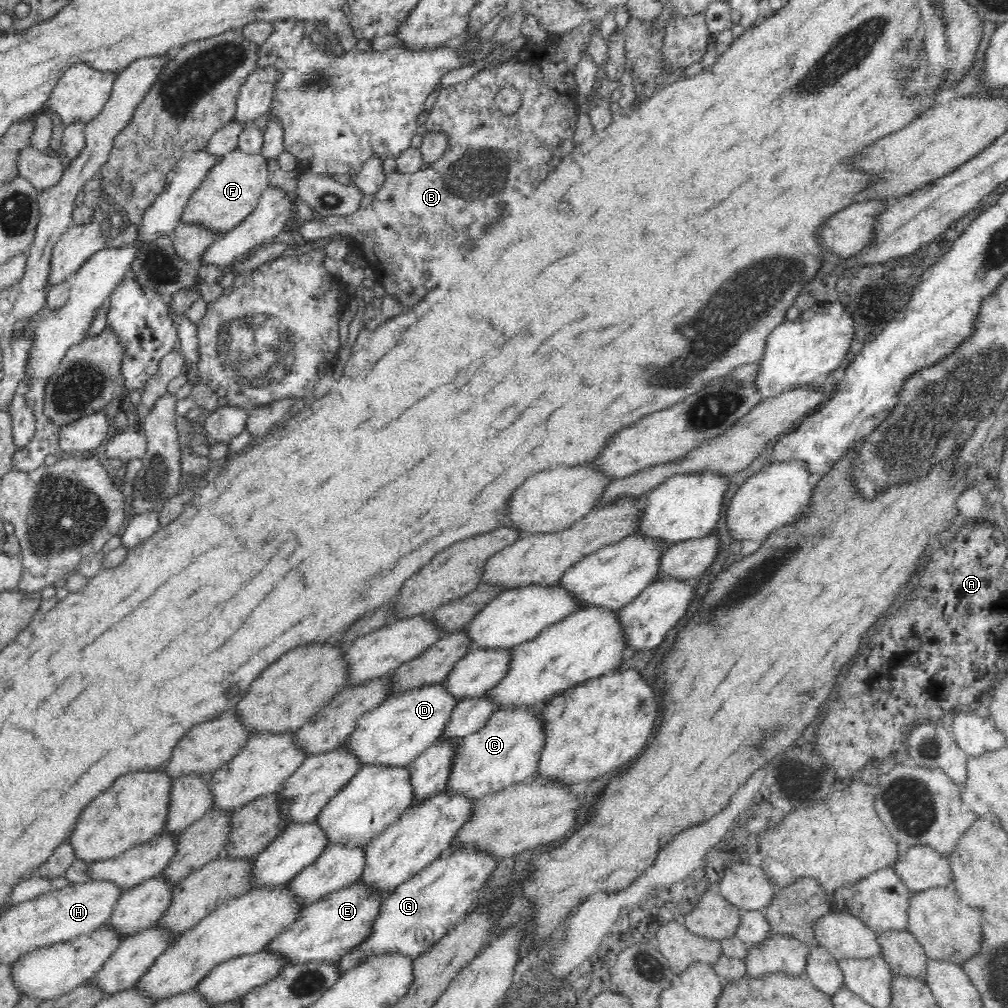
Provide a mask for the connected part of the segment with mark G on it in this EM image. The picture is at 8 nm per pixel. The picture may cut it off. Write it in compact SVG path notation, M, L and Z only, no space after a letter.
M457 851L433 860L410 880L384 896L365 939L334 962L338 975L352 971L374 956L418 958L465 918L488 876L499 869L498 860L479 852Z

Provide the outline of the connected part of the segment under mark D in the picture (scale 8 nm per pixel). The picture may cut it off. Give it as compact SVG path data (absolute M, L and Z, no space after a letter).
M440 683L388 697L380 706L360 716L353 731L342 744L343 748L363 766L406 768L409 762L437 742L456 703L457 700L448 696Z

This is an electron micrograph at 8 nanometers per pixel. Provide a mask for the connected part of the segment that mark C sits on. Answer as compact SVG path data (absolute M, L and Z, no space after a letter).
M537 710L494 711L482 728L460 739L453 750L446 791L452 796L479 799L537 774L544 735Z

